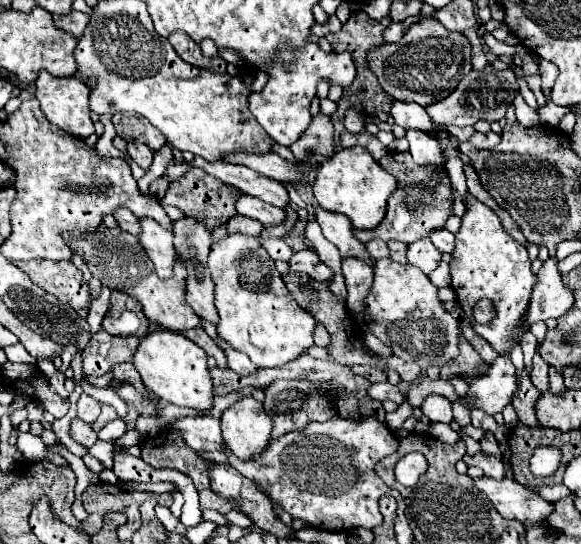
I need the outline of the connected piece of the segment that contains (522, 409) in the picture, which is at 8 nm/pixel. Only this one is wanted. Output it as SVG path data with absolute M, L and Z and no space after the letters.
M526 368L524 370L516 370L518 374L518 388L512 396L512 406L520 418L522 424L526 426L538 426L538 420L534 416L534 400L538 400L538 390L534 388L534 384L530 382L528 376L520 378L520 372L528 372Z

